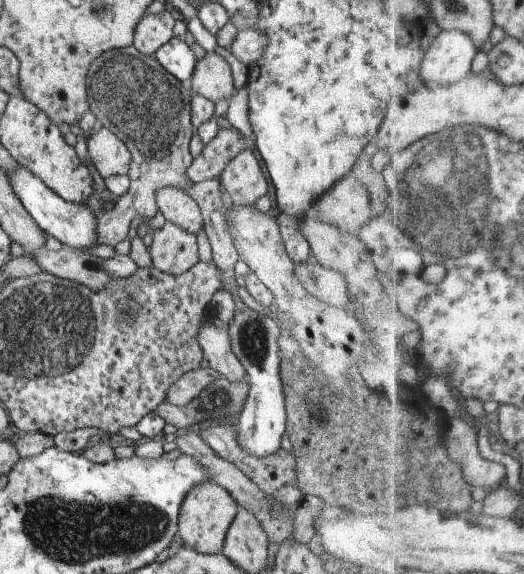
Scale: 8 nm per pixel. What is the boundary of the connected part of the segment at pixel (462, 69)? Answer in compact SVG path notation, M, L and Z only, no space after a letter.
M442 30L427 42L421 64L422 83L450 85L471 74L473 60L479 52L471 36L459 30Z

